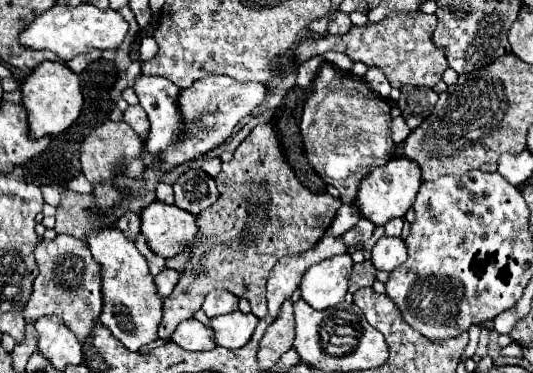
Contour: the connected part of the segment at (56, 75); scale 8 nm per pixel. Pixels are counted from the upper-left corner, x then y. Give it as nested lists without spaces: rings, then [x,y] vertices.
[[[44,61],[22,81],[22,105],[28,111],[28,135],[40,139],[46,135],[58,135],[66,131],[80,115],[84,97],[80,91],[80,77],[72,73],[64,63]]]

